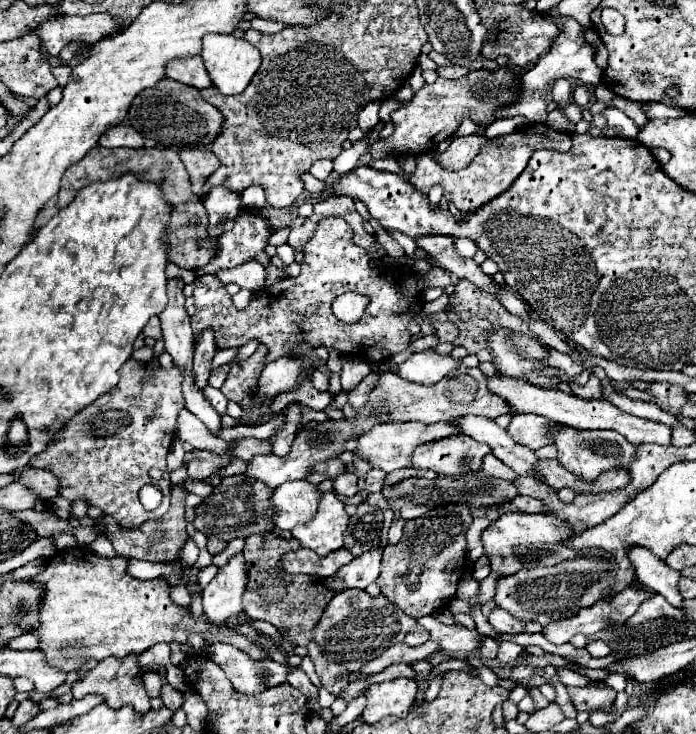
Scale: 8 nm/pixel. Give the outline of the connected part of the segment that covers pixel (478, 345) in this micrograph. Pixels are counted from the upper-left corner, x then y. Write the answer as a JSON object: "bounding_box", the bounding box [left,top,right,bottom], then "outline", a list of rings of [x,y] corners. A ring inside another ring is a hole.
{"bounding_box":[447,280,533,354],"outline":[[[459,280],[453,294],[449,296],[449,306],[447,306],[447,314],[449,314],[449,320],[457,326],[459,330],[459,336],[453,340],[455,346],[465,346],[469,354],[477,354],[479,350],[487,348],[487,332],[491,332],[493,328],[497,326],[503,326],[503,328],[511,328],[511,330],[523,330],[525,334],[529,334],[533,338],[533,334],[525,328],[525,324],[515,318],[511,312],[507,312],[501,302],[491,294],[491,292],[485,292],[481,288],[477,288],[475,284],[467,282],[467,280]]]}

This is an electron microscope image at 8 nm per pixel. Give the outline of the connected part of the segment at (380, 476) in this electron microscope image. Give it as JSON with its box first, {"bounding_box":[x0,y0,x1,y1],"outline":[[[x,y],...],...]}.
{"bounding_box":[365,470,385,492],"outline":[[[369,470],[365,474],[365,490],[367,492],[379,492],[385,482],[385,472],[383,470]]]}

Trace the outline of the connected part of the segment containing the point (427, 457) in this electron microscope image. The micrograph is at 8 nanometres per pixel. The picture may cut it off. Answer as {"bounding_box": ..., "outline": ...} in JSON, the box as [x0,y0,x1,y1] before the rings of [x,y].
{"bounding_box":[411,434,487,478],"outline":[[[453,434],[415,448],[411,468],[433,470],[439,476],[463,478],[481,468],[487,452],[487,444],[479,444],[465,434]]]}

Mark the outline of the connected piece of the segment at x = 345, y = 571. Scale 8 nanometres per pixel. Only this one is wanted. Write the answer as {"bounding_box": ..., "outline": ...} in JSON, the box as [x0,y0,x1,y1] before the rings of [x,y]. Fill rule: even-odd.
{"bounding_box":[333,548,381,590],"outline":[[[375,548],[371,552],[365,552],[363,556],[353,558],[349,564],[339,568],[339,572],[333,576],[335,580],[341,580],[345,588],[359,588],[365,590],[369,584],[373,584],[381,572],[381,550]]]}

